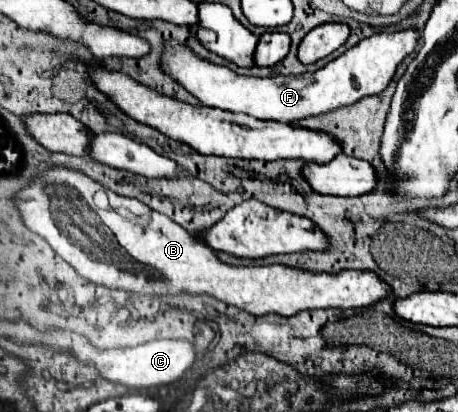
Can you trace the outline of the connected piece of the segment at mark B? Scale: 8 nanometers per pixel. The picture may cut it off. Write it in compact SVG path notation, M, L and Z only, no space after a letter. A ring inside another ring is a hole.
M53 167L47 173L41 173L31 187L23 189L17 195L17 203L23 215L25 225L39 233L47 243L53 247L53 251L63 257L79 275L83 275L87 281L109 287L109 289L121 289L131 295L175 295L175 293L189 293L189 295L211 295L227 305L235 305L251 315L267 315L277 313L283 317L291 317L305 309L363 309L379 303L385 297L393 295L393 289L389 283L385 283L377 273L373 271L339 271L339 273L315 273L315 271L303 271L287 265L263 265L263 267L235 267L229 263L223 263L217 253L193 233L183 229L181 225L175 225L169 217L149 209L147 205L139 203L137 199L129 199L123 195L117 195L113 191L107 191L87 175L63 167ZM97 197L107 197L107 205L101 205Z

